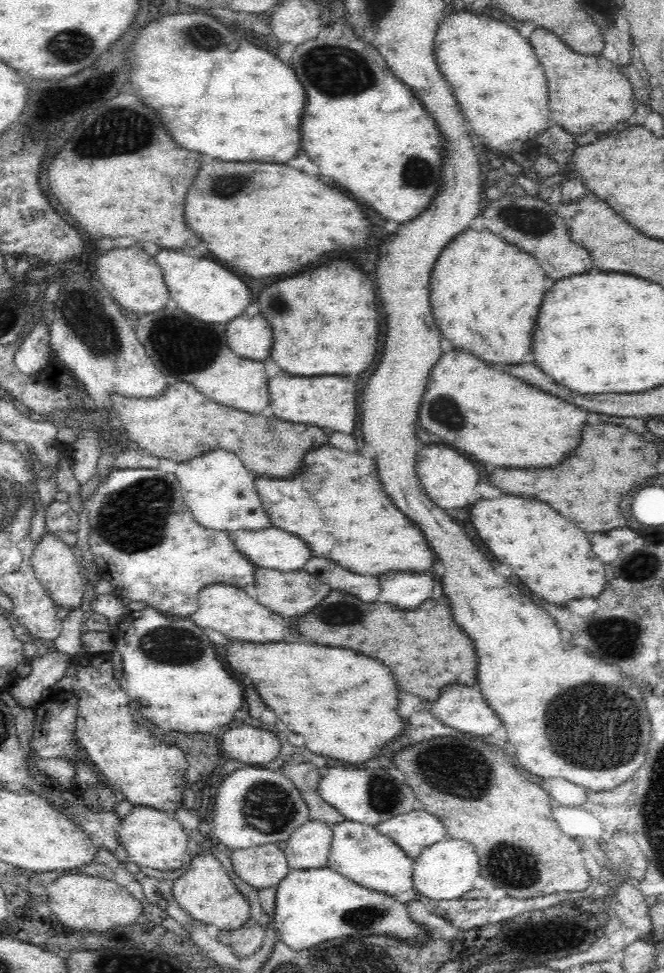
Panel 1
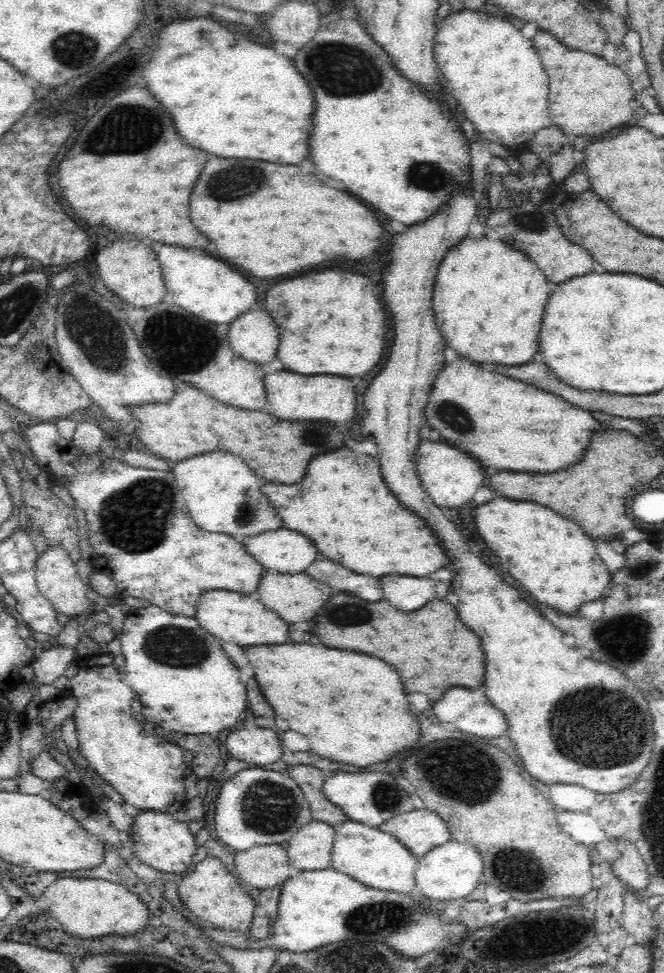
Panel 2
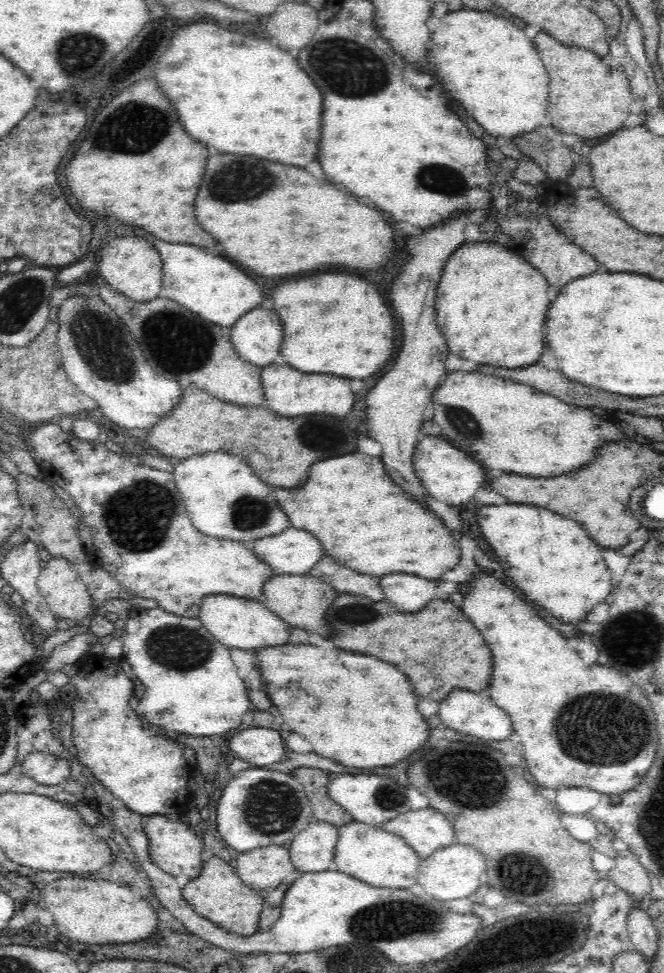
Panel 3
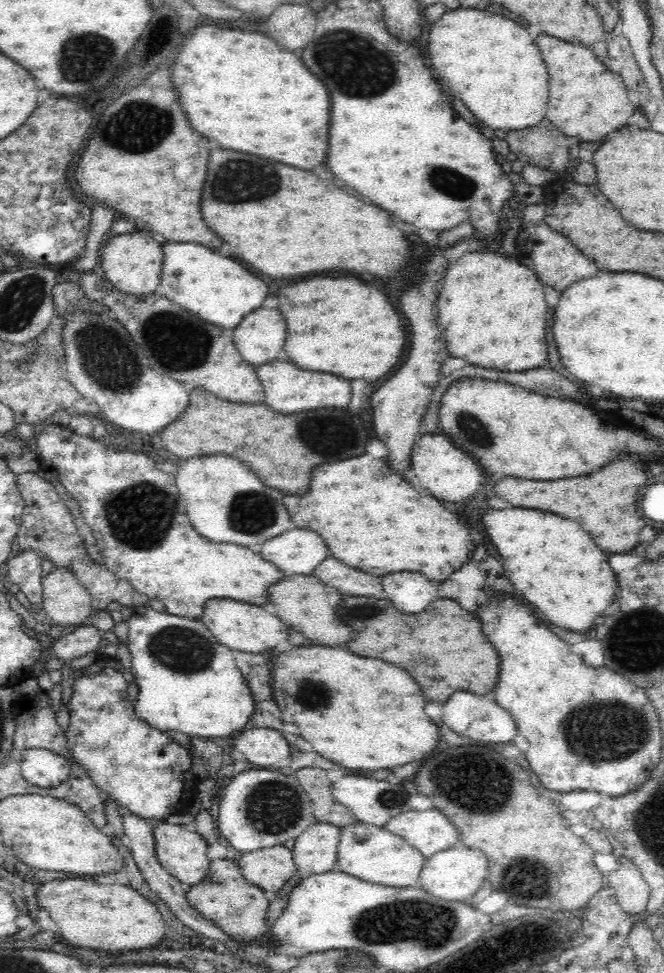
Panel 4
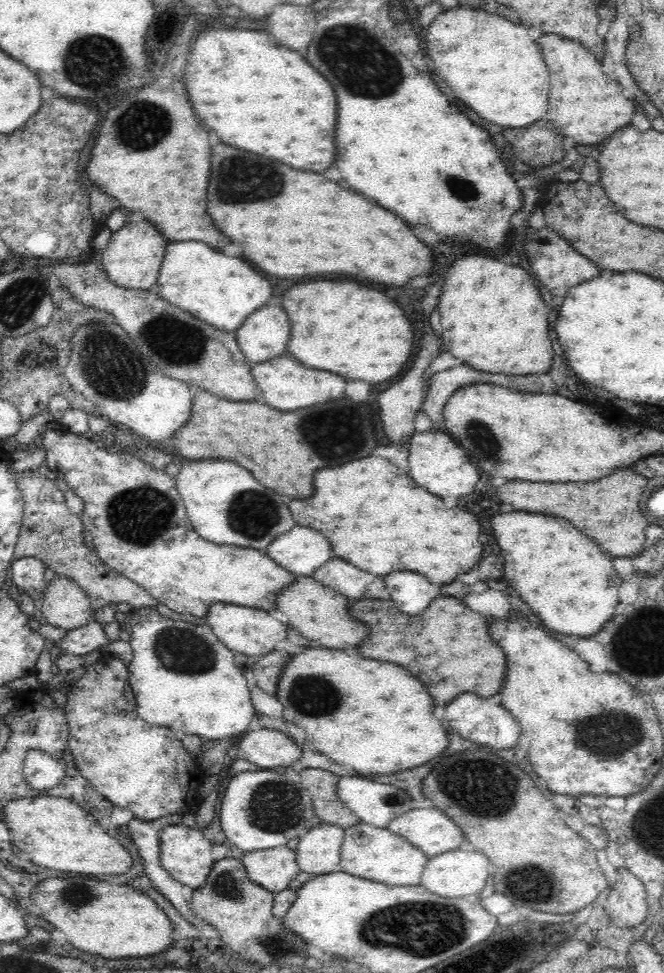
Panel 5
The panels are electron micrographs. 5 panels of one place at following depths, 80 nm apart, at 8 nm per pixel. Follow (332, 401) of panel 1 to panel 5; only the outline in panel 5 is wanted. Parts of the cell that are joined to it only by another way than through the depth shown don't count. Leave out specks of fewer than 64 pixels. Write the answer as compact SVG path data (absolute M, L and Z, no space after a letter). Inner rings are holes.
M289 355L255 364L251 368L251 373L258 388L264 392L262 396L266 404L282 412L292 412L298 408L308 408L330 400L338 400L344 396L344 388L346 388L346 380L342 376L332 372L322 372L322 370L310 370Z

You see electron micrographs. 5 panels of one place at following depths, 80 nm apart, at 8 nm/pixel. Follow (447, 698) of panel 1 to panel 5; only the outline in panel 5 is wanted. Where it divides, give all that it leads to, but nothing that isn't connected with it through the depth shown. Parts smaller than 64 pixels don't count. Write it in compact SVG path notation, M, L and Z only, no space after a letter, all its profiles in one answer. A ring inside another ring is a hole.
M472 692L458 694L448 706L446 706L446 722L458 736L467 738L471 742L478 742L482 746L492 746L492 748L514 748L521 734L520 725L510 712L504 710L502 706L490 704L486 698L480 698Z

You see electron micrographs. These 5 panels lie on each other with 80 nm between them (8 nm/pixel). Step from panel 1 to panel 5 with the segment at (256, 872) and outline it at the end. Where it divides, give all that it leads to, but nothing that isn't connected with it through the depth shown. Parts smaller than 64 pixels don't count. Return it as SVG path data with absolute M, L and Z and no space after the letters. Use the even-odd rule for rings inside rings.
M286 845L245 853L241 862L246 876L271 893L288 889L300 871L295 851Z

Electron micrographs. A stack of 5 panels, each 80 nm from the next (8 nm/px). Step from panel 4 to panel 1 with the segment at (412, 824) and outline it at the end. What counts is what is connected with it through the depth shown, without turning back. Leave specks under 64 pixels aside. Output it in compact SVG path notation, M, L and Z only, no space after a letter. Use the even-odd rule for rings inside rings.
M421 809L393 816L374 826L398 845L413 861L424 848L436 844L446 836L446 829L438 817Z

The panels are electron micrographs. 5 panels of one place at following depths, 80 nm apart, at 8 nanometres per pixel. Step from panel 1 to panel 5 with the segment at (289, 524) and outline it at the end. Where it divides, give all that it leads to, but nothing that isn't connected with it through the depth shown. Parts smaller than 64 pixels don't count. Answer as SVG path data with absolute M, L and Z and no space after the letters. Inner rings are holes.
M376 456L352 460L340 468L318 470L314 474L314 496L304 502L292 500L290 512L296 524L324 534L338 558L376 576L386 576L394 570L410 570L424 574L432 584L450 584L458 572L472 570L482 556L482 544L478 542L480 522L474 514L462 508L446 508L440 498L416 486L400 468Z

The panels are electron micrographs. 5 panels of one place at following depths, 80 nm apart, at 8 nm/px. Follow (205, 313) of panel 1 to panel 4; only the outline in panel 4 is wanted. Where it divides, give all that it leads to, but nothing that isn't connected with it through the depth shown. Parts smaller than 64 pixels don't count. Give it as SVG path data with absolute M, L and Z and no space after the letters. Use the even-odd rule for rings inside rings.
M162 242L162 254L164 258L158 296L169 298L172 302L190 310L192 314L196 314L198 318L212 322L220 328L233 329L246 314L250 314L254 308L260 308L262 300L268 296L268 286L262 280L246 272L238 262L224 258L220 254L214 254L200 244L192 244L192 242L166 242L164 244Z

